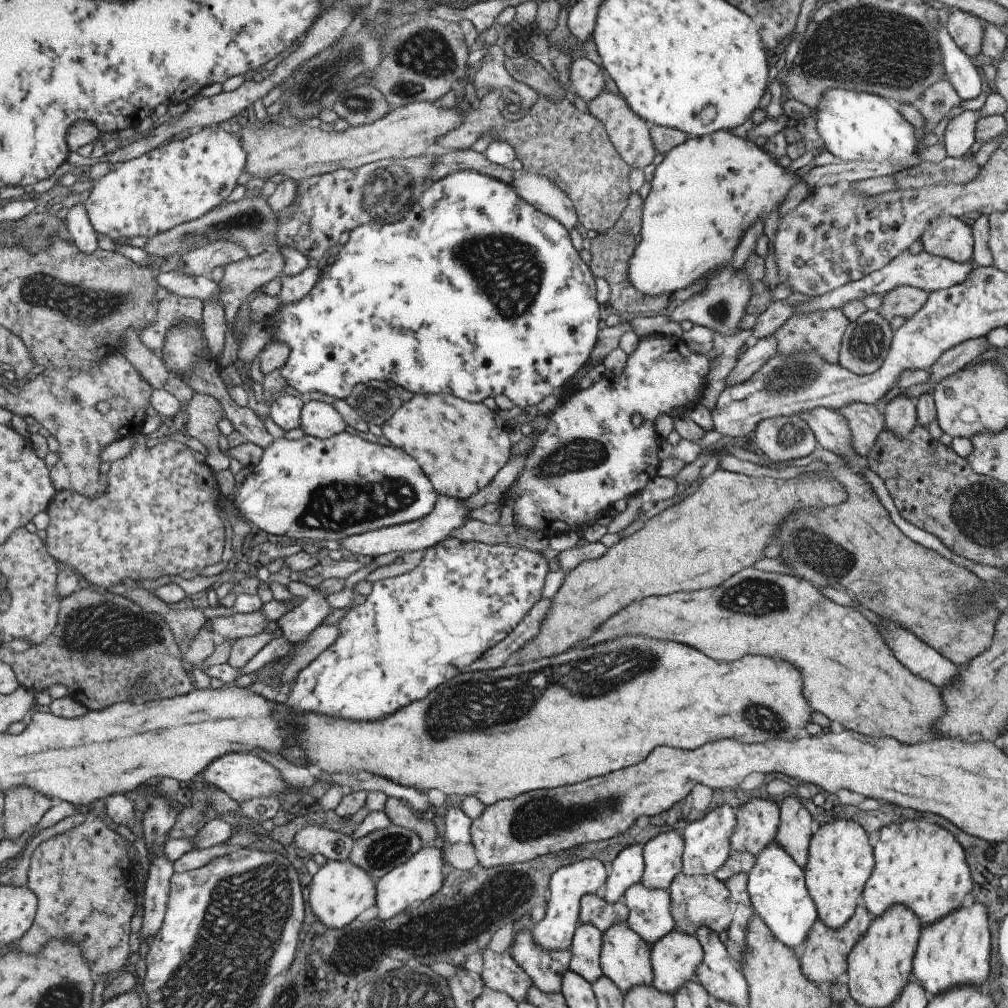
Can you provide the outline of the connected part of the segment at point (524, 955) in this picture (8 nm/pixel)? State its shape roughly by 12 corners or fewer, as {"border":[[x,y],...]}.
{"border":[[517,931],[511,958],[531,984],[557,993],[570,950],[546,951]]}

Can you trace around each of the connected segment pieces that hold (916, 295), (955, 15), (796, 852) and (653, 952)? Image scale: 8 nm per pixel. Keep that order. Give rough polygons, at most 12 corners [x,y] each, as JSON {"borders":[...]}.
{"borders":[[[901,285],[884,293],[883,318],[913,316],[928,291]],[[953,8],[944,15],[953,42],[968,57],[980,53],[984,21]],[[797,796],[778,805],[774,840],[801,867],[813,833]],[[675,928],[650,944],[651,984],[671,996],[702,957]]]}

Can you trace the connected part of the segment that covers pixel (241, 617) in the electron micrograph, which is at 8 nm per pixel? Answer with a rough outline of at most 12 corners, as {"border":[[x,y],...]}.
{"border":[[260,608],[211,622],[216,641],[263,632],[268,619]]}

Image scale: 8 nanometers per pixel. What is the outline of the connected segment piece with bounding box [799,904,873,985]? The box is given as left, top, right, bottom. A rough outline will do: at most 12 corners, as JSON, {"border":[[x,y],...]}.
{"border":[[857,905],[836,929],[815,919],[803,941],[800,971],[829,985],[873,916]]}

